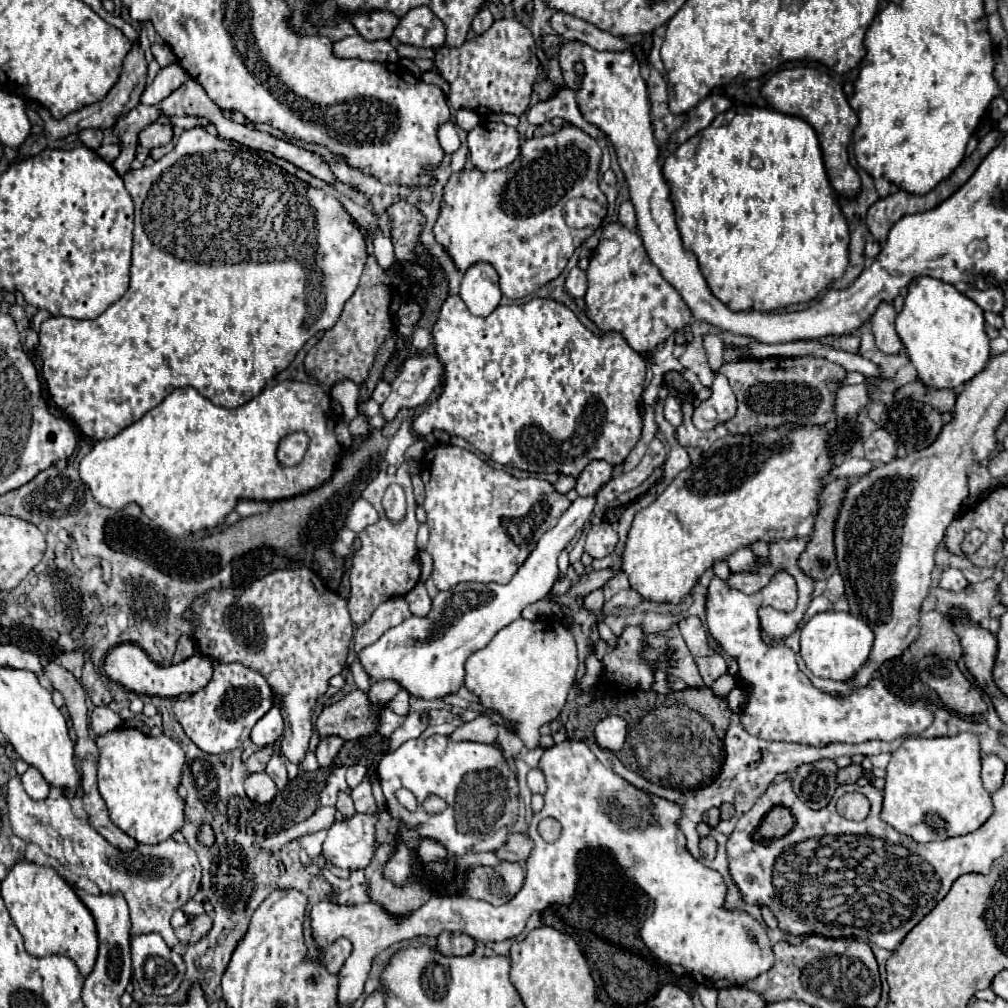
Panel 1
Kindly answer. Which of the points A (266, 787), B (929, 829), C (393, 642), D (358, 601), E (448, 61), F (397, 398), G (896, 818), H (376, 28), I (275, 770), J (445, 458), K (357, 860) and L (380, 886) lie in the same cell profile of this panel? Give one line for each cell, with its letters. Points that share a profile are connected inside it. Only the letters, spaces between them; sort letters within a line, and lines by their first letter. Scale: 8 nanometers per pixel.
A
B G
C
D
E
F
H
I
J
K
L

